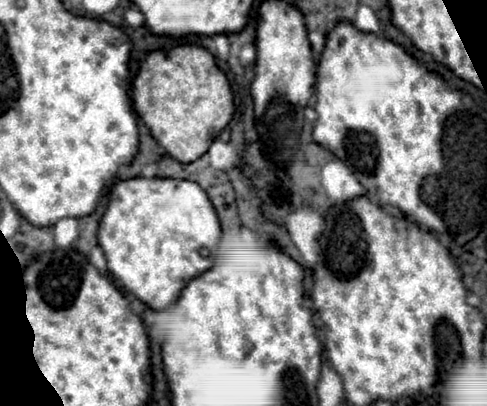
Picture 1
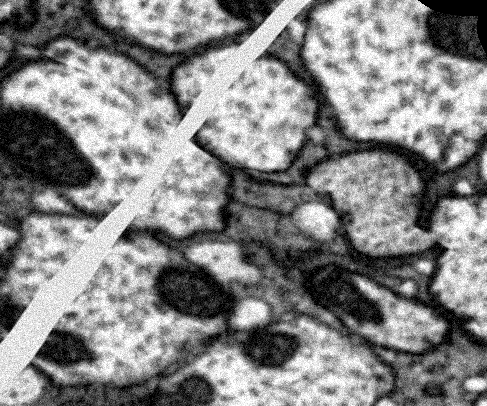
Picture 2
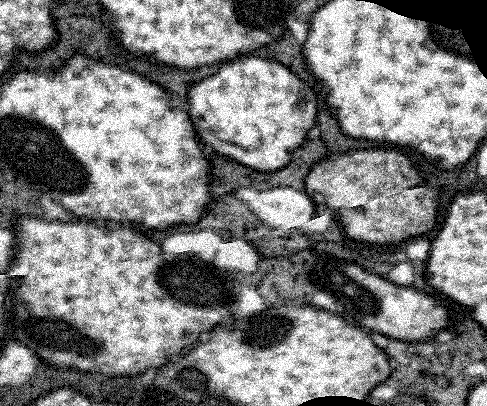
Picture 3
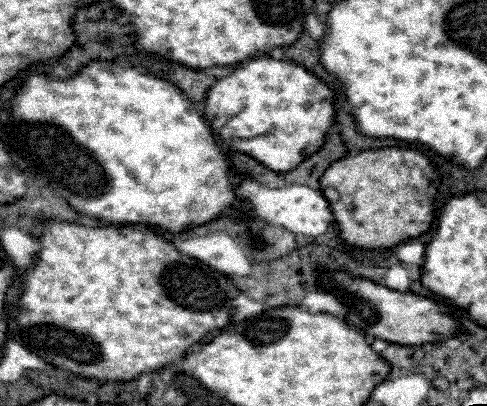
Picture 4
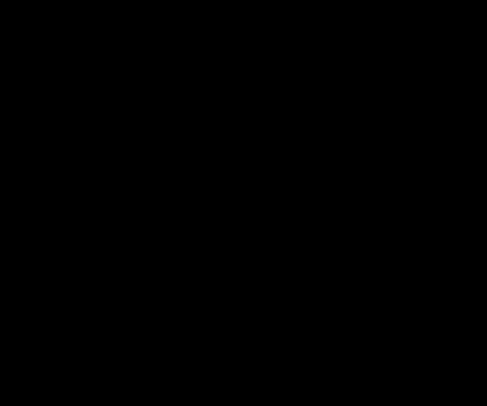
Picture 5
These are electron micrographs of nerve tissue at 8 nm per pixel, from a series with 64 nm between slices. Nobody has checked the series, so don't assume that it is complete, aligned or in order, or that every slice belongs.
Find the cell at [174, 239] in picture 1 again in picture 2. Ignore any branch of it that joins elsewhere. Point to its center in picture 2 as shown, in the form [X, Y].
[252, 113]

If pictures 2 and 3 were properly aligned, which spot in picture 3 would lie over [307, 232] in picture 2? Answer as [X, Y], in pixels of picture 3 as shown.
[276, 219]

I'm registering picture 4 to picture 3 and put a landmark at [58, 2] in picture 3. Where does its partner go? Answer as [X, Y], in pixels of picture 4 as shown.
[68, 1]

